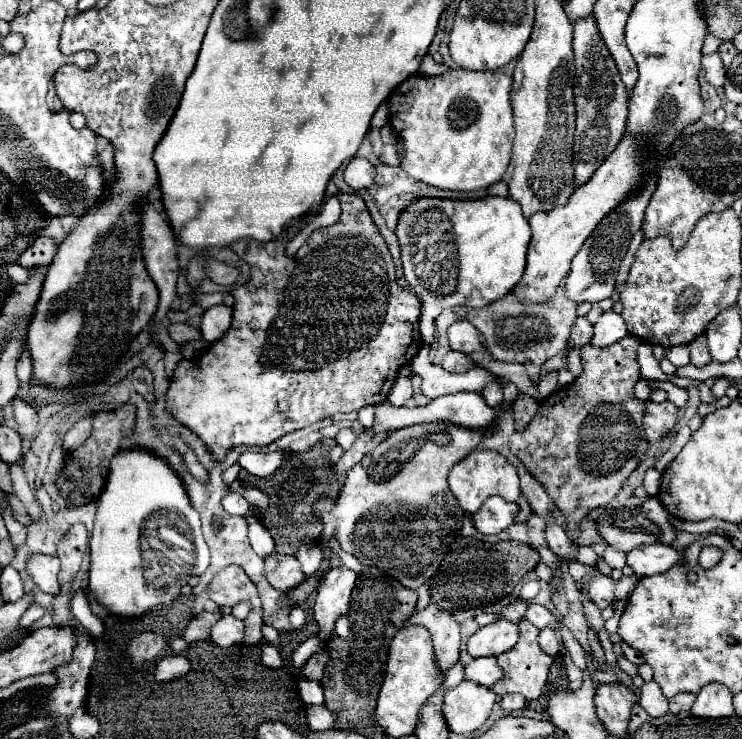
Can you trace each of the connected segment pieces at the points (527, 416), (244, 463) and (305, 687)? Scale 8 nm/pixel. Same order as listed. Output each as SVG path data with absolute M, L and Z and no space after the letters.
M520 393L518 399L514 401L514 407L512 407L512 415L514 415L514 425L516 425L516 431L524 431L526 425L532 421L532 417L536 415L538 411L538 401Z
M246 451L246 453L240 453L238 457L238 465L242 469L246 469L250 475L256 475L256 477L268 477L276 471L276 467L280 467L280 463L284 461L284 453L278 451L278 453L252 453L252 451Z
M300 679L298 689L300 689L300 697L302 697L304 703L308 703L308 705L324 705L324 695L322 695L320 683L310 681L310 679Z

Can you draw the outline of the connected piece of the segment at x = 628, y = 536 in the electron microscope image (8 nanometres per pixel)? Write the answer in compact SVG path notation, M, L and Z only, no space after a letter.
M650 497L644 501L644 505L638 505L638 507L606 509L604 513L594 517L594 523L596 523L598 533L602 533L614 549L628 553L640 545L652 545L652 543L672 545L676 541L676 529L668 523L668 515L670 513L664 509L660 499Z

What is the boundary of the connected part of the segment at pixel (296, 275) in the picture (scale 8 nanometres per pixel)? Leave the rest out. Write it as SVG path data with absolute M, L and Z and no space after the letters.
M330 181L328 187L326 187L326 199L332 197L332 195L338 197L340 205L342 205L340 221L334 223L332 227L322 227L322 229L312 231L308 241L298 249L298 253L294 257L286 257L286 253L284 253L286 241L284 239L274 239L274 241L268 241L268 243L254 241L254 239L240 239L240 241L234 241L230 245L230 249L250 265L250 281L232 289L232 295L234 295L232 325L218 341L214 341L208 347L208 351L196 363L190 361L190 359L182 359L178 363L176 371L174 371L174 377L170 381L170 389L166 393L166 411L172 417L176 417L178 421L182 421L188 429L192 429L206 443L206 447L212 451L212 455L216 455L216 459L224 459L224 455L236 445L264 447L264 445L270 445L272 441L276 441L278 437L282 437L290 431L304 429L304 427L308 427L312 423L318 423L326 417L332 417L340 411L348 413L348 411L358 411L366 405L384 403L388 399L392 383L398 377L398 369L402 365L408 365L412 361L412 357L422 347L420 329L418 329L420 299L412 291L408 291L408 289L404 289L396 283L396 265L392 261L388 245L384 243L378 227L374 225L374 221L368 213L368 207L366 207L364 199L360 195L340 193L338 187Z

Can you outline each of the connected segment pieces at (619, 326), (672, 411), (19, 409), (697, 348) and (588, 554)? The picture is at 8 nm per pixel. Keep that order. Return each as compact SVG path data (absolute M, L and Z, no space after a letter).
M606 311L600 315L600 319L594 325L592 347L608 347L626 335L628 335L628 331L626 331L622 315L618 315L614 311Z
M648 400L644 411L643 427L646 429L646 441L658 441L662 431L670 431L678 421L678 409L669 400L662 403L654 403Z
M14 397L12 409L14 409L14 419L18 423L18 433L22 437L34 435L36 427L38 427L38 413L36 413L36 409L30 407L22 397Z
M704 335L696 337L696 341L692 341L692 343L688 345L688 349L690 349L692 365L696 365L696 367L704 367L704 365L708 365L708 363L712 361L710 351L708 351L708 345L706 345L706 337L704 337Z
M578 547L578 553L576 553L576 561L580 561L580 563L584 563L584 565L596 565L596 561L598 561L598 555L594 553L594 549L592 547Z

